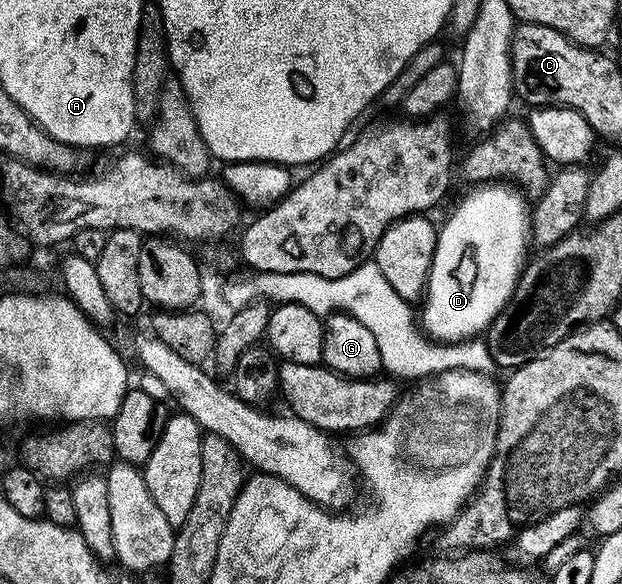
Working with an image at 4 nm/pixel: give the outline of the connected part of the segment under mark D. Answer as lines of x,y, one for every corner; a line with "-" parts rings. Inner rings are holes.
492,181
487,185
476,185
473,186
471,190
472,192
449,213
448,220
445,221
444,227
442,223
436,237
436,248
434,249
434,257
432,258
432,268
428,274
428,286
426,288
426,294
422,299
422,304
424,303
422,327
423,330
436,341
463,341
487,332
488,326
499,317
504,307
511,302
512,296
515,295
517,291
522,272
526,267
526,258
524,259
524,254
528,251
528,243
530,247
530,203
527,203
529,200
525,198
515,186
505,185
500,181

